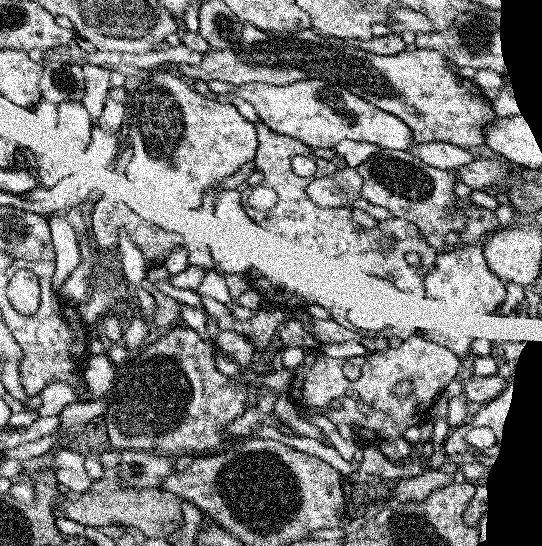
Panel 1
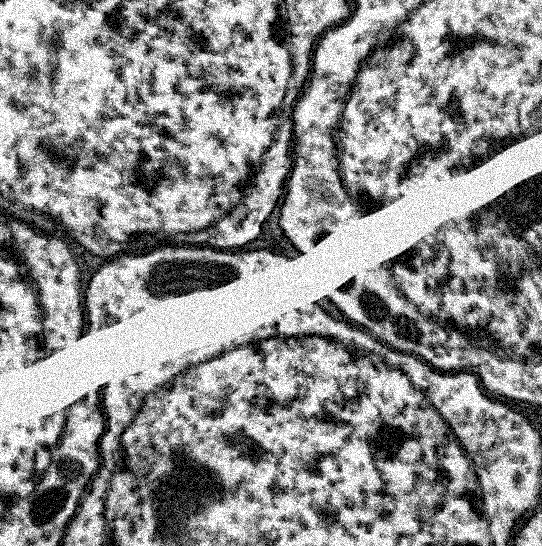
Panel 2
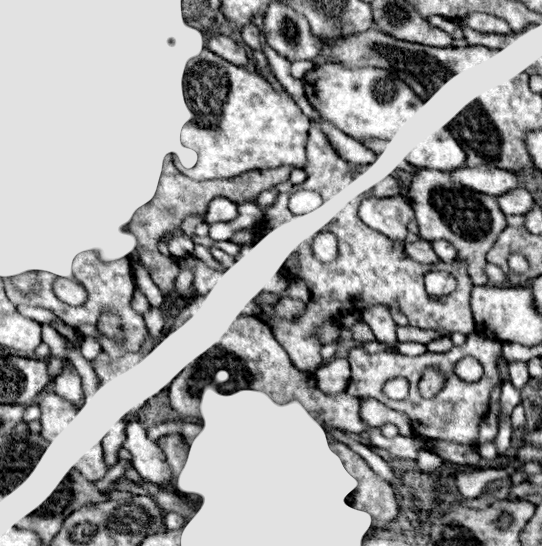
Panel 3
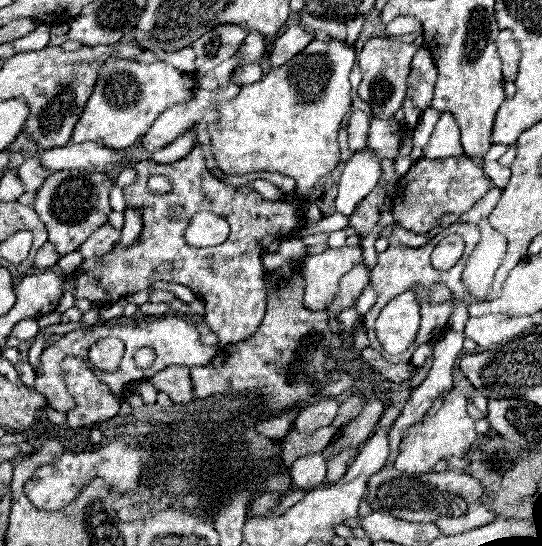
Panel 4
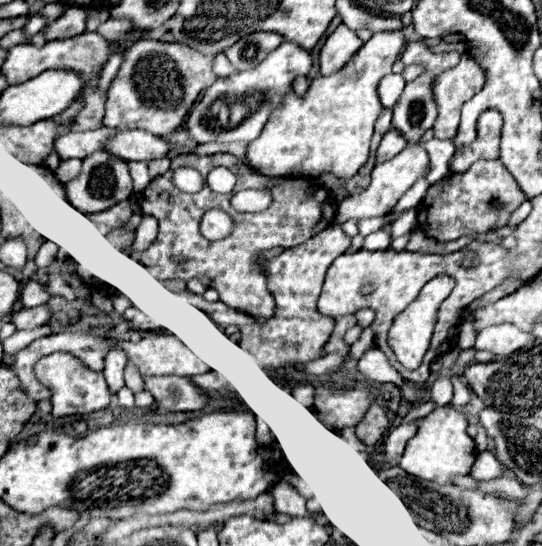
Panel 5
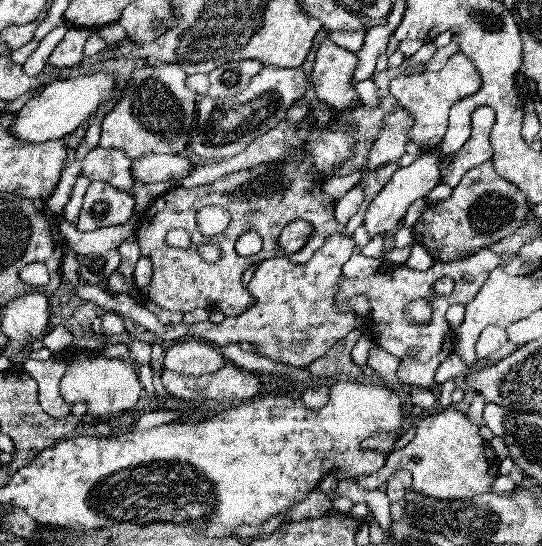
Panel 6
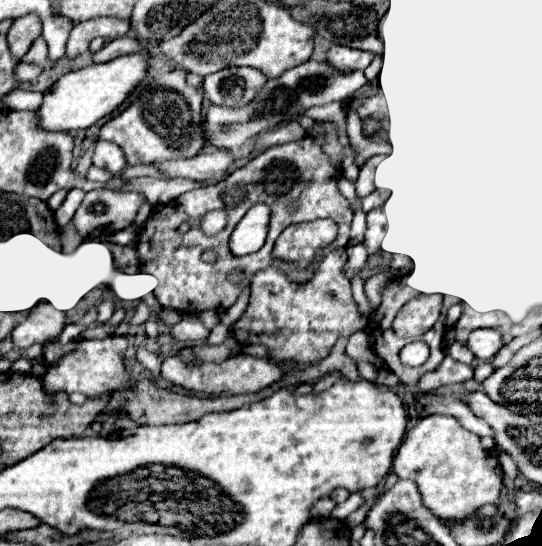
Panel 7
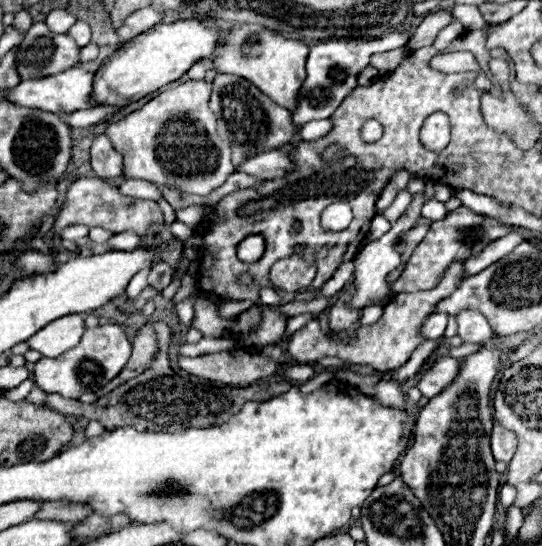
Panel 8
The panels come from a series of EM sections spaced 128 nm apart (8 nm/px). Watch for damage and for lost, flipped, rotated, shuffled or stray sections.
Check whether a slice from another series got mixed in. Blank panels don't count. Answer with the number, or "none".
2

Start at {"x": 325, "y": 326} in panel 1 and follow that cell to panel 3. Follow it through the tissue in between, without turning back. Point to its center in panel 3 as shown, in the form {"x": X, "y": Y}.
{"x": 404, "y": 335}

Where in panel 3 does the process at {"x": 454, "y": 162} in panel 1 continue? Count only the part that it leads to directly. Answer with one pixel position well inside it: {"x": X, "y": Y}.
{"x": 492, "y": 182}

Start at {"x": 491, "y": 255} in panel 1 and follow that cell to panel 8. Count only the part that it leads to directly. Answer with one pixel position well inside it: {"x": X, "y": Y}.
{"x": 65, "y": 332}

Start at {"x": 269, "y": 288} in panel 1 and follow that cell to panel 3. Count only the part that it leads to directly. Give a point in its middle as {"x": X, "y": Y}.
{"x": 371, "y": 268}

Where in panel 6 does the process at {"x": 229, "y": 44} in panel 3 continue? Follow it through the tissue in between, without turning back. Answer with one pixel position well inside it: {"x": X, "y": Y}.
{"x": 331, "y": 75}

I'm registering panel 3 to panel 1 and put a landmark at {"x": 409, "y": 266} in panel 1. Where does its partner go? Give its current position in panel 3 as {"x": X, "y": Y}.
{"x": 462, "y": 294}

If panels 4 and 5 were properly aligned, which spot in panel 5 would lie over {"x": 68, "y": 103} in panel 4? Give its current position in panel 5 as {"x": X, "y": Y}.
{"x": 98, "y": 88}

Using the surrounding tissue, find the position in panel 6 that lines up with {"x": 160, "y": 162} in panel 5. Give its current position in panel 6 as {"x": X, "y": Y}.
{"x": 156, "y": 184}

